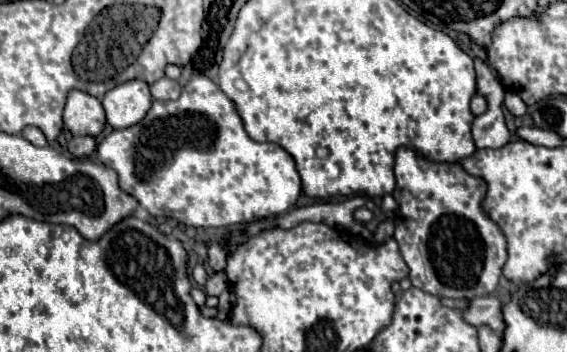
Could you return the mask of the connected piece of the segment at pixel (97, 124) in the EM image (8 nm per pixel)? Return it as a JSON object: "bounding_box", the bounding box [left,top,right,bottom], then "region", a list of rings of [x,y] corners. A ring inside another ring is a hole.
{"bounding_box":[63,91,105,137],"region":[[[71,91],[67,97],[63,121],[73,135],[97,137],[105,127],[105,111],[97,97],[91,97],[83,91]]]}

